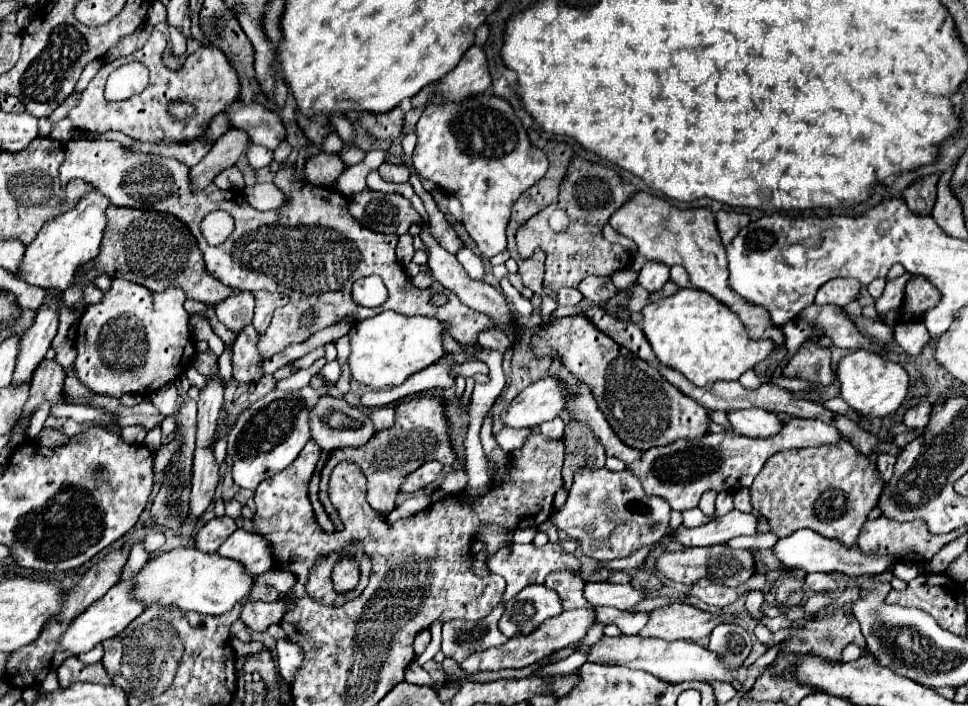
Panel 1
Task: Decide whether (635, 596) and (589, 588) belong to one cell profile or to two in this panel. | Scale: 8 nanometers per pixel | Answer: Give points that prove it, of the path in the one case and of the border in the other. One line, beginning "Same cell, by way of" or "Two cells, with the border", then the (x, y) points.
Same cell, by way of (618, 600)

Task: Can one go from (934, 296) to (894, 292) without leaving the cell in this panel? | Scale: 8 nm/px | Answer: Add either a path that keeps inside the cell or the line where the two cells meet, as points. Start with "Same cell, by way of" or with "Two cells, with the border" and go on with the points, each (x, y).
Two cells, with the border (901, 308), (905, 296), (905, 287), (908, 285), (908, 282), (912, 281), (913, 275)

